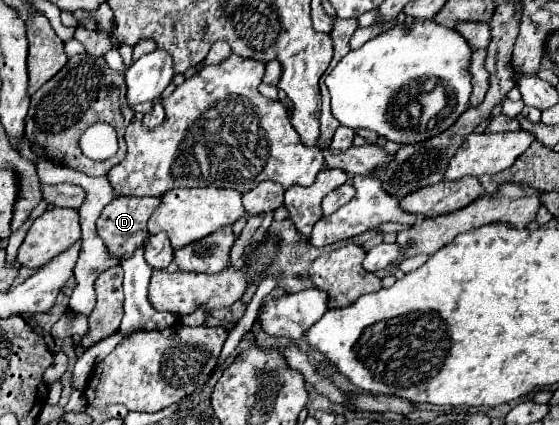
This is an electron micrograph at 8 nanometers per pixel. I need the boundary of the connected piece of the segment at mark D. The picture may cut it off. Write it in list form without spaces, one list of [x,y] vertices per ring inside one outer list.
[[[116,197],[104,207],[102,215],[96,221],[96,229],[104,241],[110,257],[124,261],[124,259],[132,257],[132,253],[140,245],[144,245],[144,241],[148,239],[146,221],[152,215],[152,211],[156,209],[156,205],[158,205],[158,197]]]

